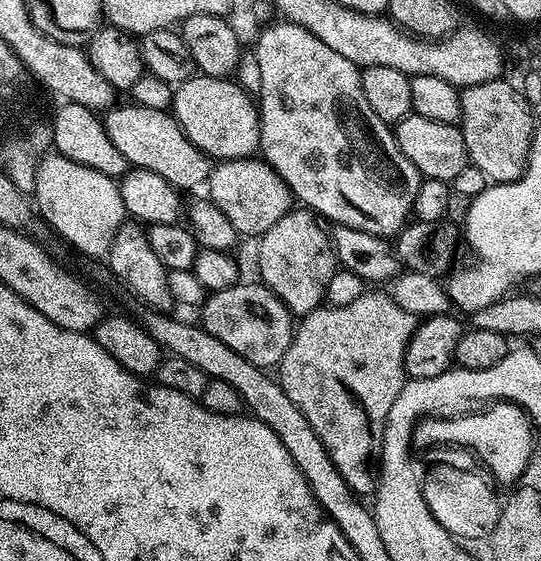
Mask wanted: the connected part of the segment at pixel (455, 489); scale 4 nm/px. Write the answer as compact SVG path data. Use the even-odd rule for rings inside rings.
M439 463L433 466L427 473L424 472L421 479L421 487L423 498L430 509L430 513L453 537L461 541L466 541L465 539L469 541L483 539L485 541L490 538L500 517L502 506L500 497L498 499L491 489L493 488L492 484L485 477L483 479L479 474L457 465Z

